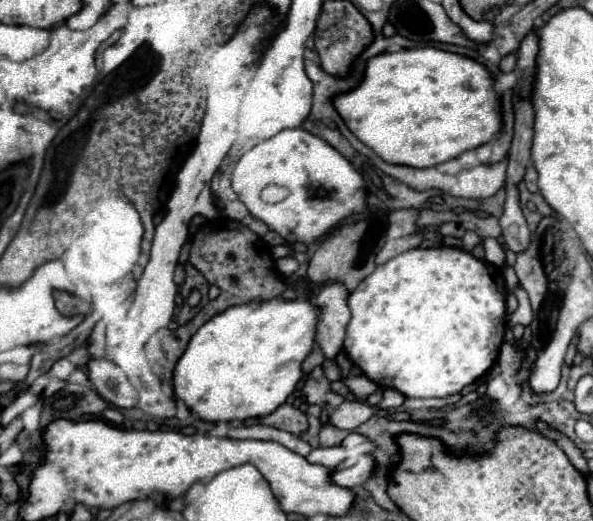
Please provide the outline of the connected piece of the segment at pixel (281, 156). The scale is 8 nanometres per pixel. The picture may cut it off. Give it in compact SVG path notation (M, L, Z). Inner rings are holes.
M303 128L283 130L283 132L275 134L273 138L259 142L249 152L245 152L241 156L241 160L237 162L235 170L233 170L233 190L235 190L235 194L239 196L239 200L249 208L249 212L255 218L263 220L271 230L279 232L289 244L293 244L297 240L305 242L305 244L311 244L317 238L321 238L323 234L327 234L331 228L335 228L337 224L341 224L345 218L361 212L367 206L363 176L333 146L329 146L325 140L313 136L311 132L307 132ZM265 186L271 190L271 196L281 196L281 202L277 202L277 204L263 202L261 196L259 196L259 192Z

